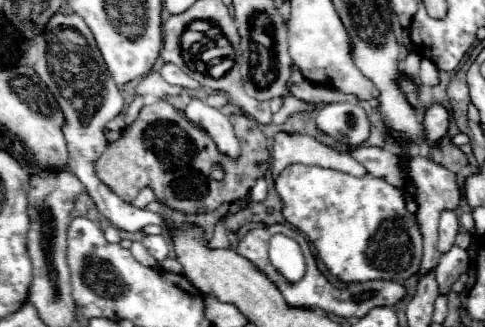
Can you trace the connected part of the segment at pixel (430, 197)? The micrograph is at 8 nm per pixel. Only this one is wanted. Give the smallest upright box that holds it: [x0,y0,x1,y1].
[410,156,462,278]

